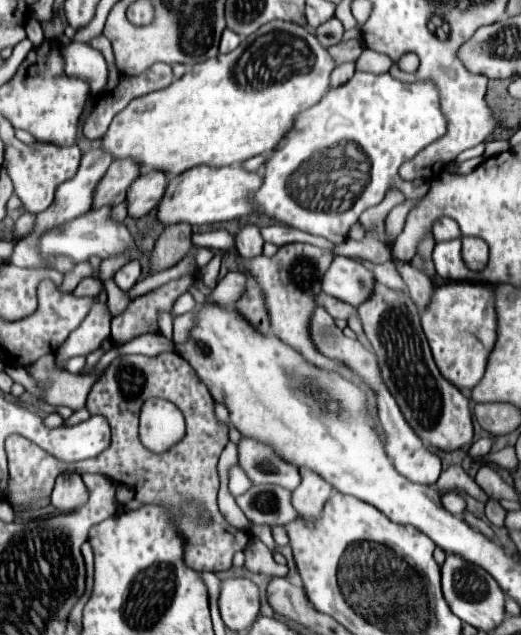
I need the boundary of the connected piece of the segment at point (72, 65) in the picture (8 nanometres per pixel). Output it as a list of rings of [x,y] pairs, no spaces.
[[[71,41],[61,47],[61,57],[63,57],[63,71],[69,77],[83,79],[93,95],[99,95],[107,83],[107,63],[103,55],[89,47],[87,43],[77,43]]]

